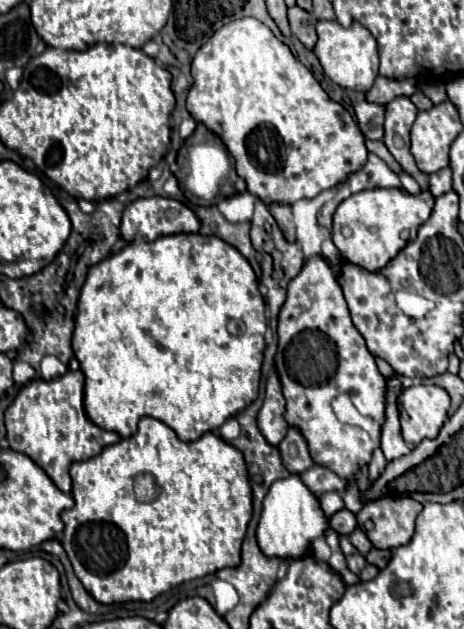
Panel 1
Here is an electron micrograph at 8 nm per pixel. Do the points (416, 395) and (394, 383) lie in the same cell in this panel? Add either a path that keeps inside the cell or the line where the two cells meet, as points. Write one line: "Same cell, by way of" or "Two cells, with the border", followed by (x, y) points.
Two cells, with the border (402, 389), (397, 398), (397, 408), (403, 438), (412, 449)

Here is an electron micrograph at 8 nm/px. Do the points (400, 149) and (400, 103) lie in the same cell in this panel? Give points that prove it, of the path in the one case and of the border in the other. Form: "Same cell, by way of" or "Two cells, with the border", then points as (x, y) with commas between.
Same cell, by way of (405, 149), (398, 110)

